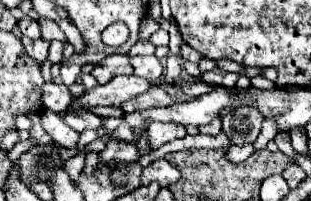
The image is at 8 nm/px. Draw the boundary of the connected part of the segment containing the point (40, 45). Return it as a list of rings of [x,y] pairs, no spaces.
[[[24,36],[24,38],[22,38],[22,44],[24,44],[26,52],[28,52],[34,60],[38,60],[38,62],[44,62],[44,60],[46,60],[50,42],[46,42],[46,40],[42,40],[42,38],[38,38],[38,40],[30,40],[30,38]]]

